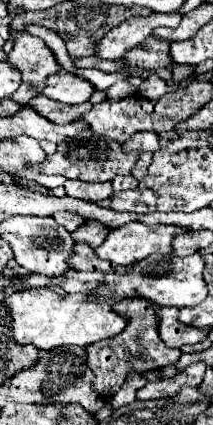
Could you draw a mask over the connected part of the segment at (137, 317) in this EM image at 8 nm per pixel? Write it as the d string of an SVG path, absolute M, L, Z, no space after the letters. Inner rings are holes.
M129 297L121 299L113 305L113 311L125 315L129 319L129 325L125 333L119 333L117 337L111 337L109 341L99 341L97 345L87 347L87 359L89 367L95 373L95 391L101 397L111 397L117 393L117 389L123 385L123 379L129 371L149 371L149 369L163 369L169 363L177 363L181 357L179 349L169 349L161 337L157 337L157 305L151 301L145 301L143 297Z

